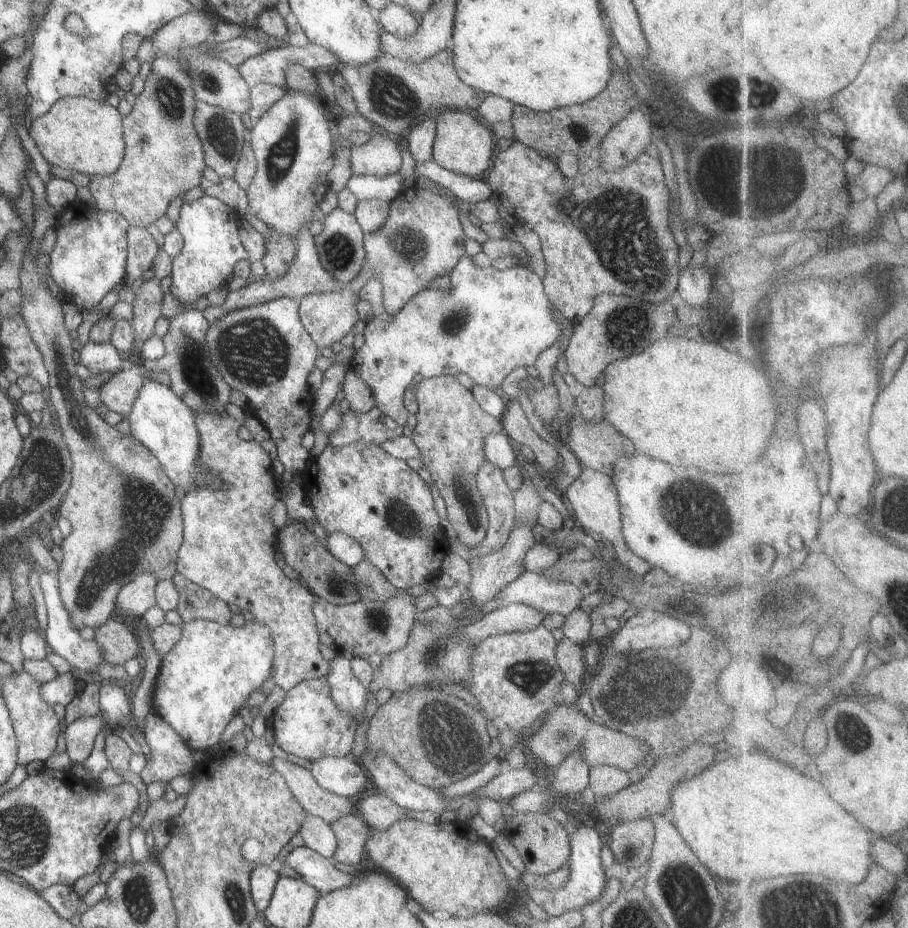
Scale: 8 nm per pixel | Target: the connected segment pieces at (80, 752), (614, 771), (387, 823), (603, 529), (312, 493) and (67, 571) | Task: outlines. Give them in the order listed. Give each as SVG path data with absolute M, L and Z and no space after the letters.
M100 716L78 718L64 727L62 731L66 740L66 752L73 764L81 764L90 756L96 737L103 730L107 730L107 727Z
M594 765L589 768L589 779L589 786L598 800L600 797L613 795L625 789L633 781L633 776L616 767Z
M382 793L357 798L356 813L369 824L372 832L388 830L395 822L410 819L404 807Z
M583 467L580 476L570 486L567 486L562 497L566 501L576 524L582 526L588 534L593 532L600 534L600 538L606 544L613 545L615 547L617 562L629 568L629 571L634 576L641 579L643 574L646 574L652 568L651 564L648 564L643 558L635 555L626 544L621 521L620 501L611 476Z
M364 441L353 442L340 448L325 444L313 454L308 468L300 477L304 490L311 498L311 517L325 528L328 536L341 532L356 540L362 547L364 558L381 570L398 591L431 582L442 574L443 560L448 553L448 538L434 507L433 492L420 477L414 464L394 458L380 445Z
M29 248L27 249L21 272L21 316L31 332L33 341L43 354L50 373L47 398L58 414L59 430L65 438L71 456L71 483L58 506L60 516L66 517L73 528L59 546L63 552L63 559L56 572L59 593L73 625L78 630L84 626L93 627L96 631L94 639L103 648L104 658L110 664L123 665L134 657L140 657L141 642L128 623L116 617L115 602L118 591L125 584L135 581L139 574L151 572L158 581L163 581L172 580L177 573L178 551L183 541L181 500L176 496L175 484L167 477L162 463L154 454L139 440L123 435L116 427L106 423L98 411L90 408L84 401L82 380L76 375L73 340L64 325L59 298L54 299L50 290L44 289L40 281L37 257L38 255L32 260Z

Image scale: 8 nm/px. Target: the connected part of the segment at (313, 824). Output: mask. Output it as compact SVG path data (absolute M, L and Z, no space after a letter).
M309 816L308 820L302 823L299 833L310 850L327 859L334 856L337 849L337 838L331 825L324 820Z

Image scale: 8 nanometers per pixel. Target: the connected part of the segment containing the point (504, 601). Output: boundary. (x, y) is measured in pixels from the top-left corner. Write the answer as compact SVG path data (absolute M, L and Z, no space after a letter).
M524 571L495 594L489 609L522 603L545 615L558 613L567 617L579 607L584 597L585 594L575 584L554 582L542 573Z

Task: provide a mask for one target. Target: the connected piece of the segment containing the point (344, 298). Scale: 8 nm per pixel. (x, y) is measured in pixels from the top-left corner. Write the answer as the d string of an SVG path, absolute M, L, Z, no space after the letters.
M344 288L331 293L314 293L303 296L297 300L299 303L299 315L306 332L312 337L314 344L320 352L323 348L331 347L334 342L340 342L346 334L351 332L352 326L359 318L356 304L361 300L358 290Z

